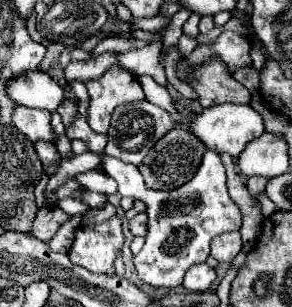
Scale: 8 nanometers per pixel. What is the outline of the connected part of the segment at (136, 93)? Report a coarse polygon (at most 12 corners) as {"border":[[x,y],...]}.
{"border":[[120,67],[86,81],[88,125],[108,131],[116,105],[144,99]]}

